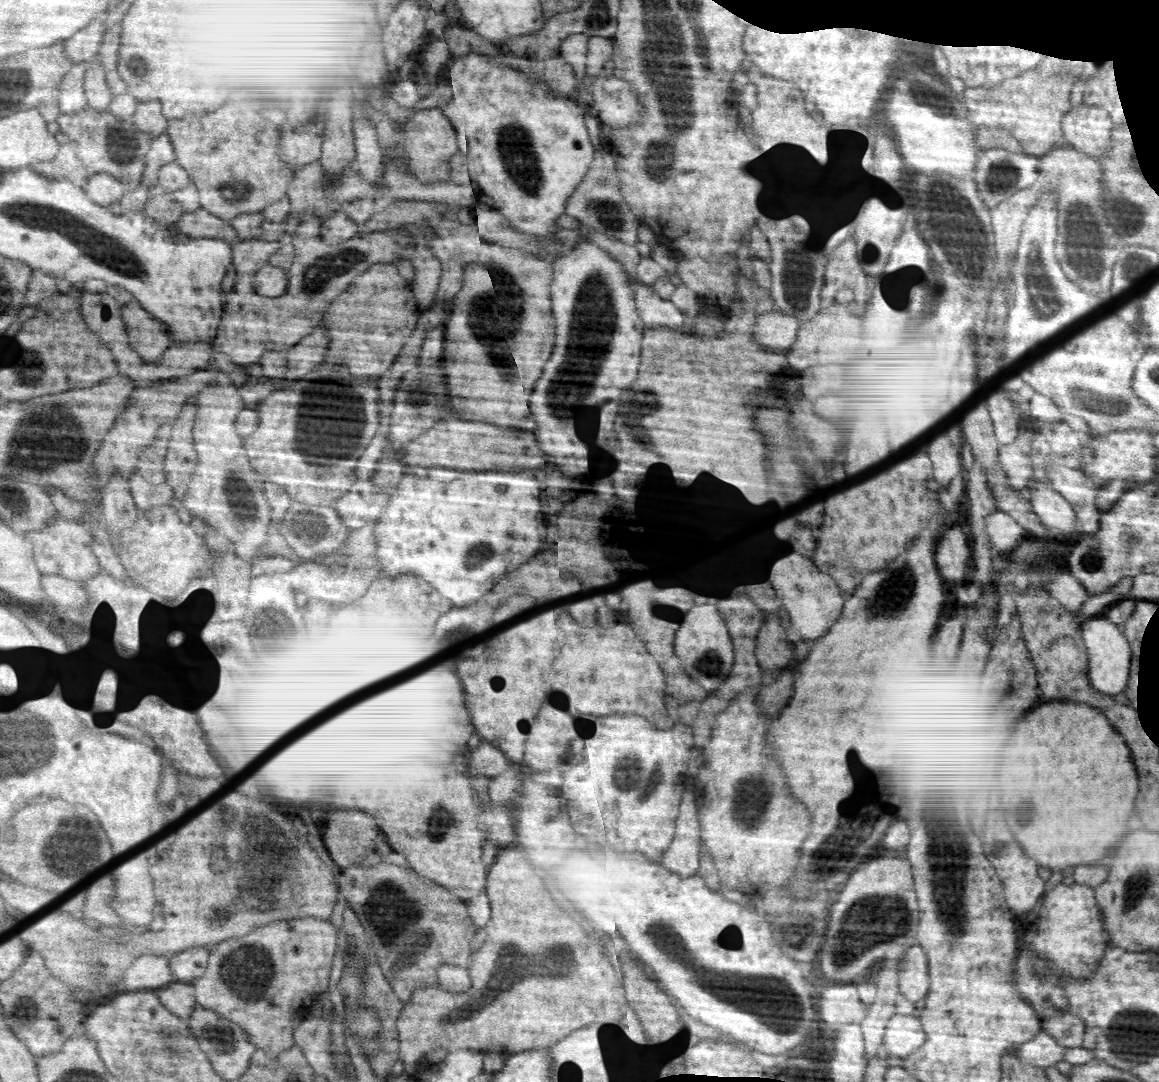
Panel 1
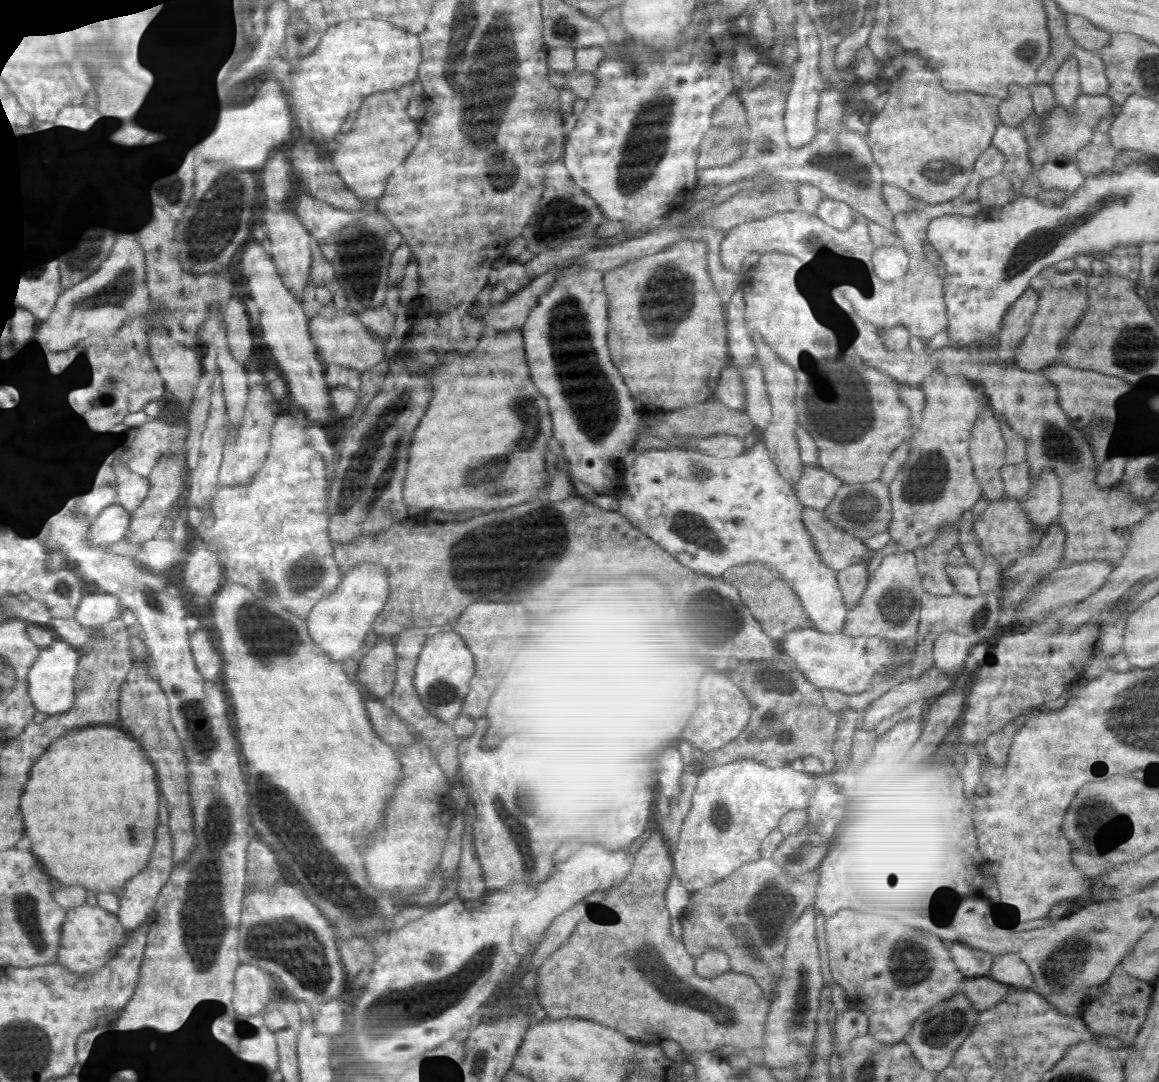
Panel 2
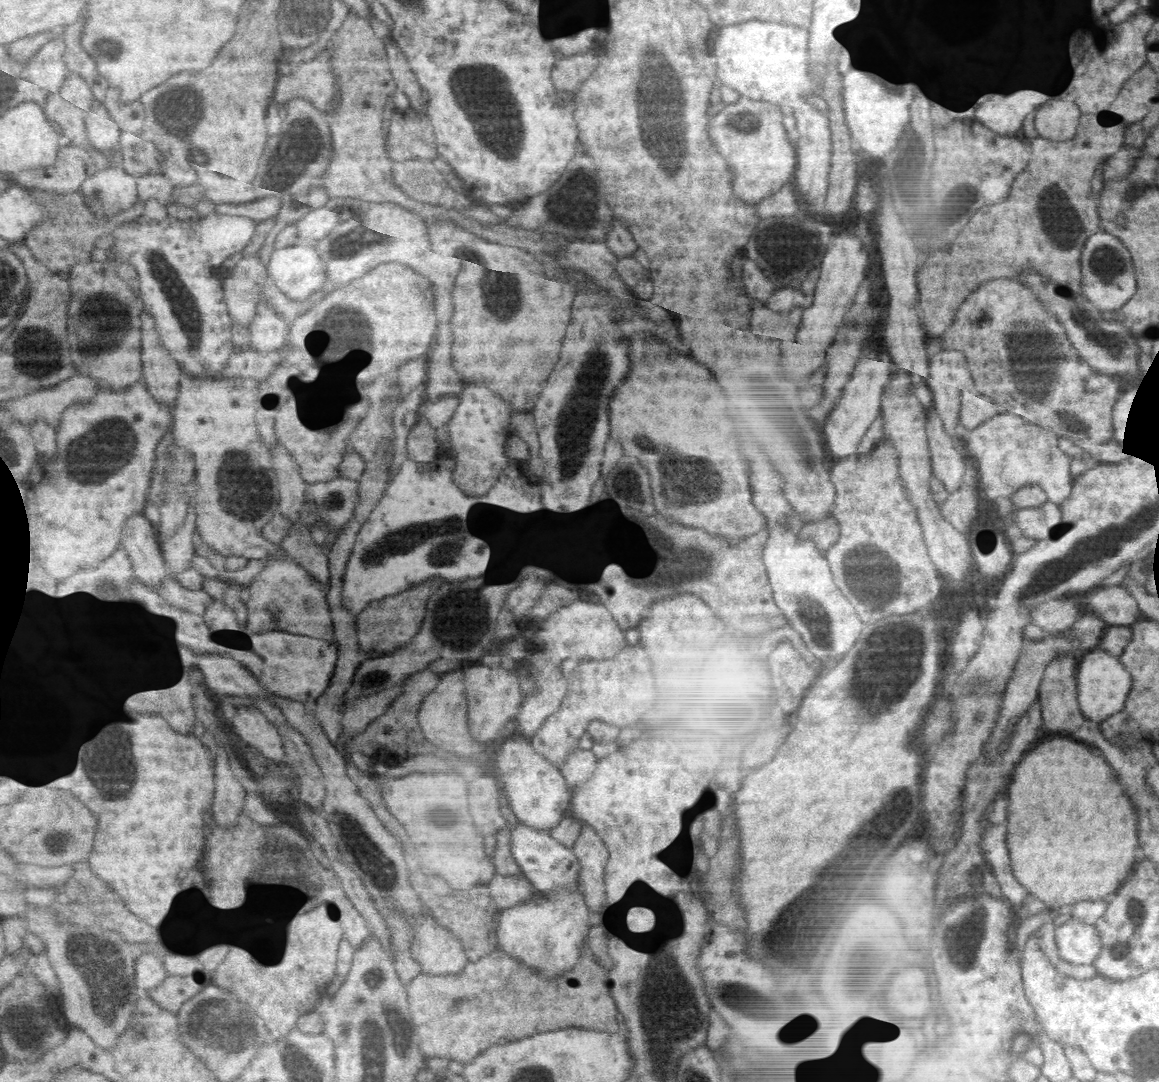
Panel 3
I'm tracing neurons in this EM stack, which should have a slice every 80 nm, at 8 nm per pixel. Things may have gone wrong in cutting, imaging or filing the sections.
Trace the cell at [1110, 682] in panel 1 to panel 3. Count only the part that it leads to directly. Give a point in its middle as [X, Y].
[1106, 685]

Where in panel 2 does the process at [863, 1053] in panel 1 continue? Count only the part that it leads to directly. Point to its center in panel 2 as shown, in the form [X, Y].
[313, 1051]

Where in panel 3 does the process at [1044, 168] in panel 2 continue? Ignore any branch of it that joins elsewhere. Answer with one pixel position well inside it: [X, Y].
[112, 189]

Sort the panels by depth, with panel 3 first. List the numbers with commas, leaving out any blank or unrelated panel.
3, 2, 1

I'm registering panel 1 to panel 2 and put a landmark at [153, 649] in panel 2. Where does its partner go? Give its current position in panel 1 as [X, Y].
[997, 625]

